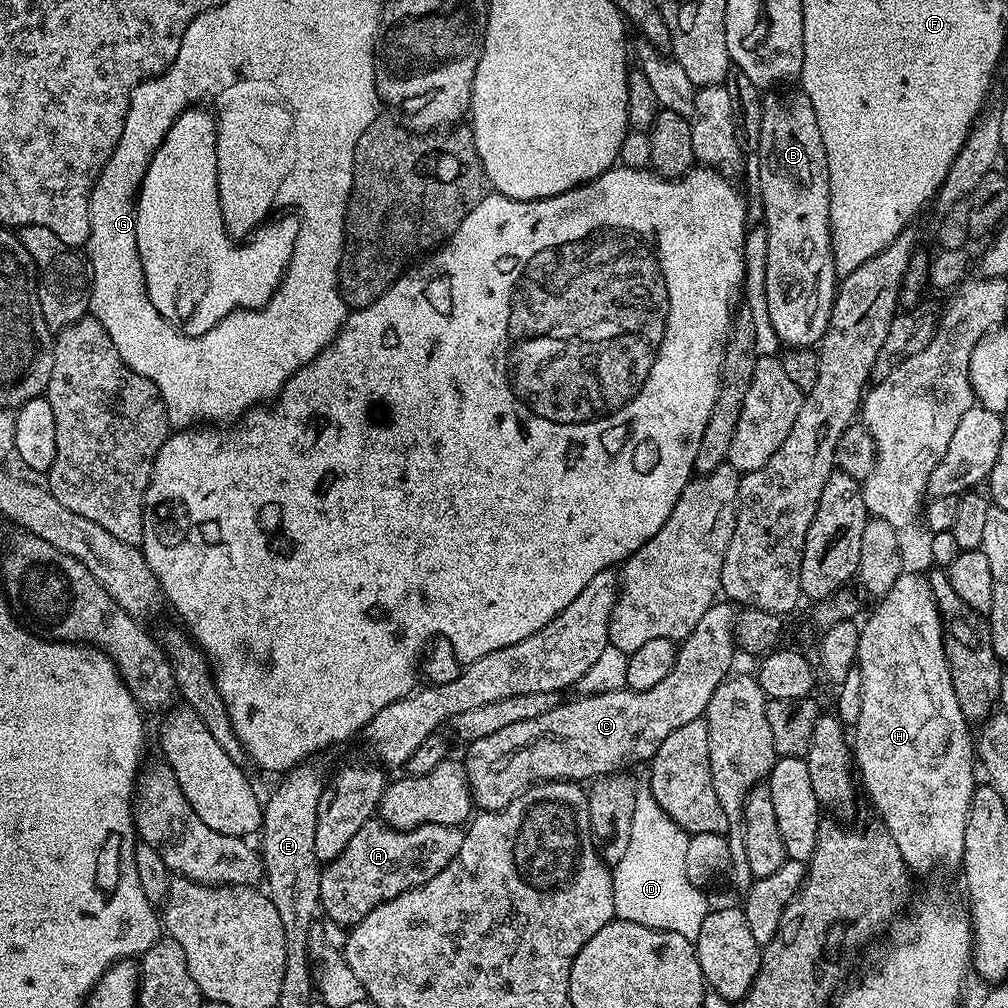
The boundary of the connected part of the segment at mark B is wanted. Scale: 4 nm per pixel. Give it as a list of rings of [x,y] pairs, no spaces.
[[[802,90],[784,92],[781,96],[768,94],[763,97],[764,113],[762,114],[762,134],[760,135],[760,204],[764,207],[764,228],[768,231],[768,245],[764,248],[764,308],[768,311],[768,324],[772,332],[788,348],[812,348],[824,339],[828,323],[832,317],[832,307],[836,301],[838,273],[836,259],[832,249],[832,231],[830,230],[830,170],[826,162],[826,146],[822,146],[822,130],[818,130],[818,118],[810,98]]]

